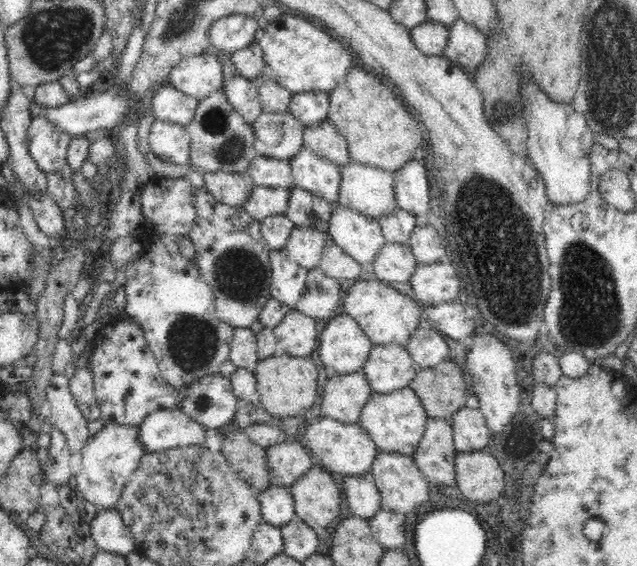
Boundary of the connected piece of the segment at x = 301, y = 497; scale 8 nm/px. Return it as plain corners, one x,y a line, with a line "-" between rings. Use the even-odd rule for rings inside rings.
313,466
290,486
296,514
313,529
332,529
340,518
343,493
323,468

